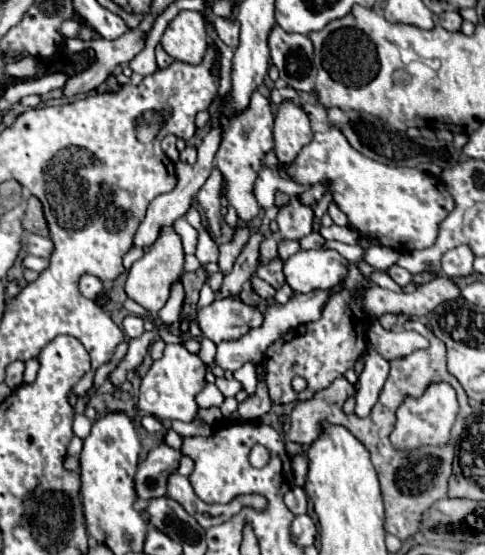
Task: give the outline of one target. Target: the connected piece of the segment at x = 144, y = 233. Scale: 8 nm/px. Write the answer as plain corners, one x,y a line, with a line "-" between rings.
210,129
208,135
202,139
202,143
198,147
198,161
194,165
176,167
176,177
178,177
176,187
172,191
168,191
166,195
160,195
158,199
154,199
150,203
150,207
146,211
146,217
144,217
144,221
140,223
140,227
138,227
136,235
134,235
134,247
140,247
140,249
150,247
156,241
156,237
160,233
160,227
172,225
178,217
182,217
190,209
190,205
192,205
198,189
206,183
206,179
208,179
208,175
212,171
212,163
214,163
214,155
218,151
218,145
220,145
220,131
218,129

